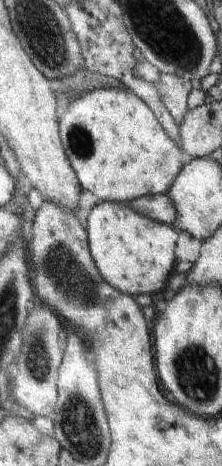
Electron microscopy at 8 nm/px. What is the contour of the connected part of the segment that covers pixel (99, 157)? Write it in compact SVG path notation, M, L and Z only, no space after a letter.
M125 86L74 94L70 102L63 104L60 123L65 149L80 176L82 187L102 202L127 204L150 194L165 195L183 167L179 147L169 139L153 110Z

